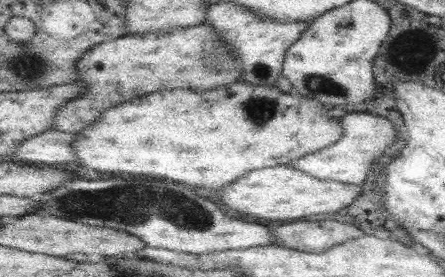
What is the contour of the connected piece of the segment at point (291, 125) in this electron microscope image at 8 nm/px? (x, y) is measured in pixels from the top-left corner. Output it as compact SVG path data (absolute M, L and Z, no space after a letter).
M242 80L213 90L175 89L144 94L106 110L95 126L88 126L72 135L77 138L73 141L73 152L77 152L75 156L79 166L99 172L149 174L189 186L215 186L215 190L221 190L251 170L261 170L265 166L289 166L305 155L324 150L341 140L343 134L341 121L333 117L329 107L318 100L304 97L298 92L286 93L276 84L257 86Z

